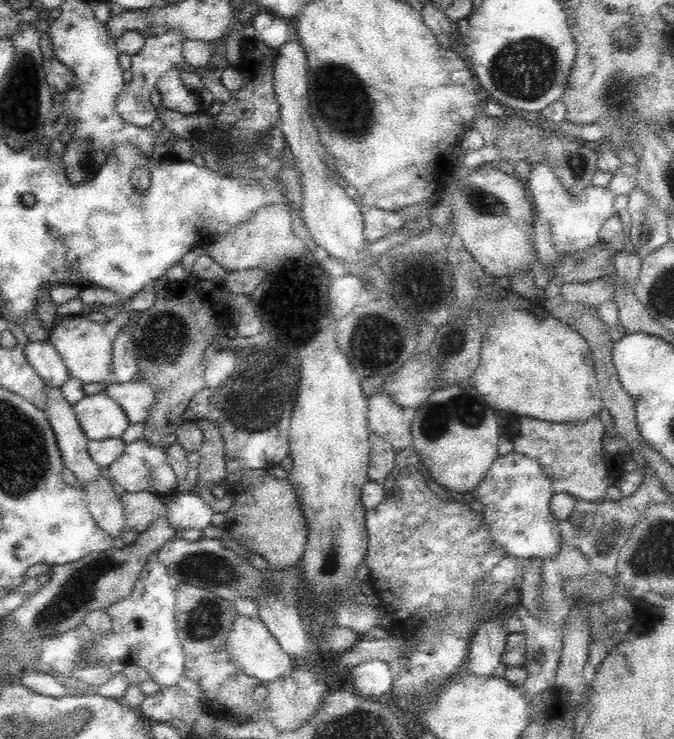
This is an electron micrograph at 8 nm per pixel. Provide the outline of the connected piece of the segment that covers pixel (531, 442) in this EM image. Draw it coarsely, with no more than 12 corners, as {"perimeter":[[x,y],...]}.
{"perimeter":[[599,414],[582,423],[520,416],[508,438],[556,493],[597,502],[628,447],[604,451]]}

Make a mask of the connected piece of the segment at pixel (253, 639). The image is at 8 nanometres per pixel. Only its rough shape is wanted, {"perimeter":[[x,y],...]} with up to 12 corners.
{"perimeter":[[239,615],[231,662],[263,684],[296,663],[258,617]]}

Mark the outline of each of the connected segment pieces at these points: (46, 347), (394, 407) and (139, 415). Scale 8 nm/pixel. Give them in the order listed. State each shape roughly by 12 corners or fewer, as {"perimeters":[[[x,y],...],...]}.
{"perimeters":[[[49,340],[29,342],[25,357],[47,386],[71,372]],[[386,391],[367,398],[369,430],[393,450],[411,445],[416,410]],[[148,382],[108,383],[129,423],[145,422],[156,400]]]}

